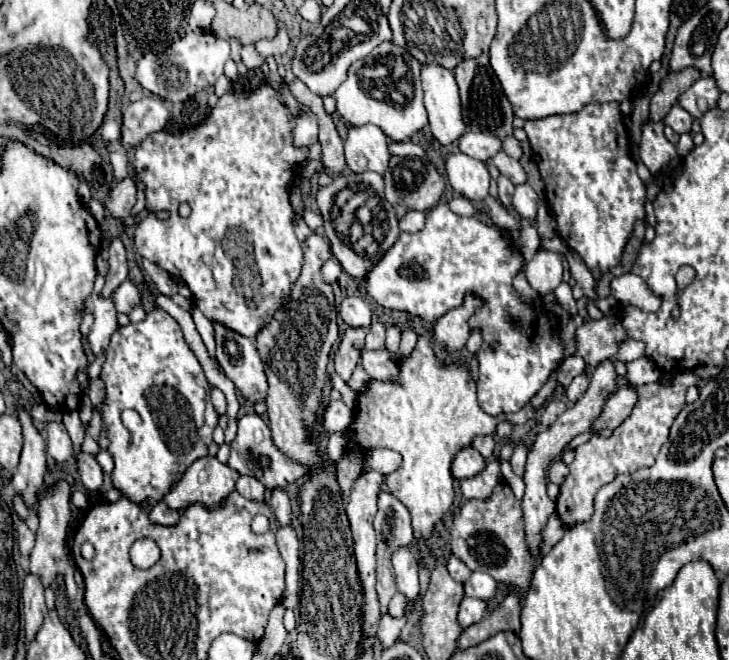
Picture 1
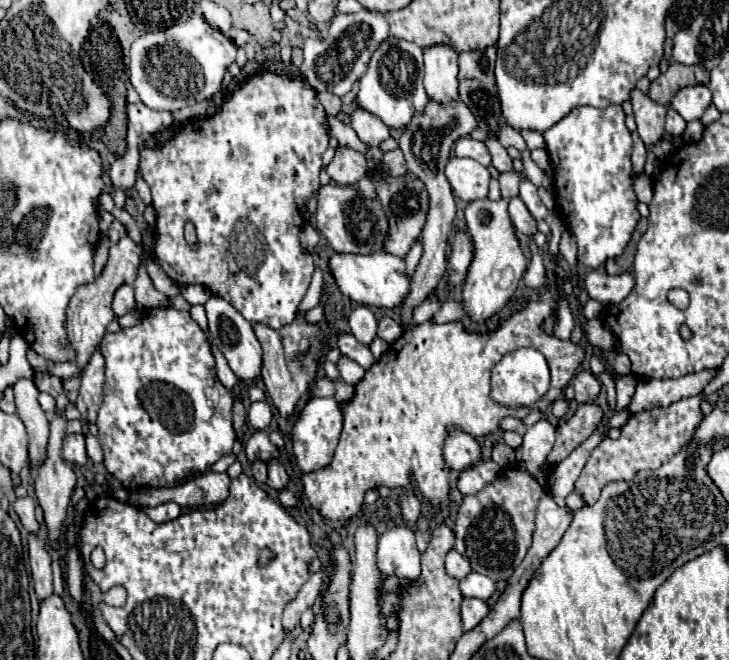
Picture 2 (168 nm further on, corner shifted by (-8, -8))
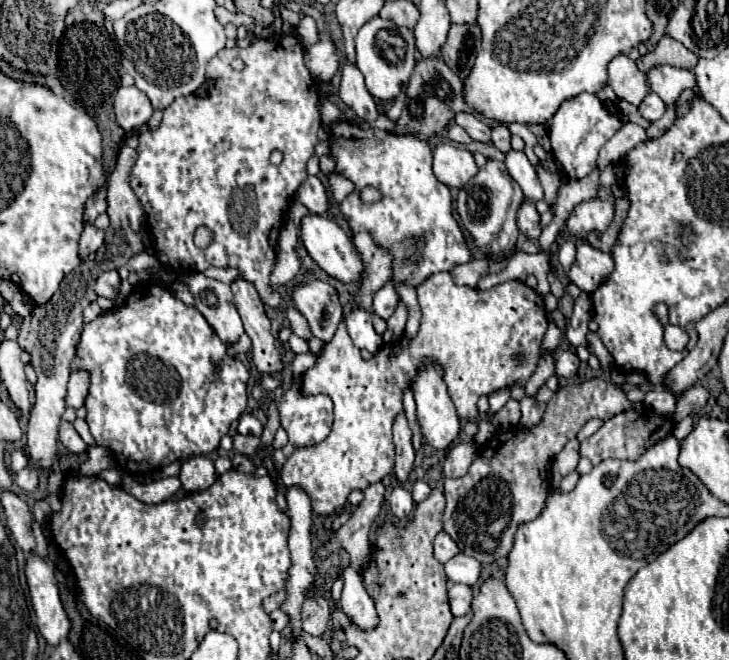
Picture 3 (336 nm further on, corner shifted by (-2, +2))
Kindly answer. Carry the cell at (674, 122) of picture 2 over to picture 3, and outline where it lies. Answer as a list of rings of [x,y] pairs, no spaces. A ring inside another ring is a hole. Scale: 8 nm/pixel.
[[[650,94],[650,96],[646,96],[646,100],[640,104],[638,110],[640,110],[640,114],[642,114],[646,120],[656,122],[656,120],[660,120],[662,114],[666,112],[666,104],[660,100],[660,96]]]

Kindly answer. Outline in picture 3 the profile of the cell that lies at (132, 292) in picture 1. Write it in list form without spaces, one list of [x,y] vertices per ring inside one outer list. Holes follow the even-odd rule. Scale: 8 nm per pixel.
[[[110,270],[110,272],[104,272],[98,280],[96,280],[96,294],[98,296],[104,296],[108,300],[114,300],[114,296],[118,294],[118,288],[120,288],[120,276],[116,270]]]

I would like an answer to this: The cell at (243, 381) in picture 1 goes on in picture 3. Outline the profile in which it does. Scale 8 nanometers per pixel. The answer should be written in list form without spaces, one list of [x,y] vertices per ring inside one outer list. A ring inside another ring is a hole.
[[[190,274],[186,284],[194,294],[196,308],[202,312],[218,338],[226,344],[236,344],[244,334],[244,326],[238,316],[230,284],[206,278],[204,274]]]

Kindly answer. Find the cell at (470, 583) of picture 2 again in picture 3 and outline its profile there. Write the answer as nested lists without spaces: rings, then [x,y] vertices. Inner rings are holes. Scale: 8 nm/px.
[[[466,554],[454,556],[454,560],[448,560],[444,564],[444,568],[446,568],[448,580],[456,582],[456,584],[474,586],[478,582],[478,576],[480,576],[480,564],[478,564],[478,560],[470,558]]]

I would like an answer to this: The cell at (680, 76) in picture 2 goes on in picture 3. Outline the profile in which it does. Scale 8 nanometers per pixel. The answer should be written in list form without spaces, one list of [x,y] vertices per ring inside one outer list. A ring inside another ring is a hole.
[[[664,36],[658,42],[656,50],[642,56],[636,64],[638,64],[638,70],[642,70],[642,72],[648,72],[648,70],[652,70],[656,66],[662,66],[662,64],[670,64],[674,68],[694,70],[694,66],[698,64],[698,58],[686,46],[678,44],[676,40],[670,40],[670,36]]]

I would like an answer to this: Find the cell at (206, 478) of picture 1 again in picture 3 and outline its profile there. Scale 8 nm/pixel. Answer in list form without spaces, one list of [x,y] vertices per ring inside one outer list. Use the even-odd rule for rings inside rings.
[[[194,456],[182,464],[180,482],[186,492],[196,494],[208,490],[216,482],[216,468],[208,456]]]

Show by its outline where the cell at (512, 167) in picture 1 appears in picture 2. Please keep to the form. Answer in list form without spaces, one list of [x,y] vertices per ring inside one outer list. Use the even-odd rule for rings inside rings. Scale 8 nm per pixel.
[[[488,138],[488,140],[484,140],[484,144],[486,144],[486,148],[488,148],[490,156],[492,156],[492,166],[494,166],[498,172],[508,172],[508,170],[512,170],[512,158],[508,156],[506,148],[504,148],[498,140]]]

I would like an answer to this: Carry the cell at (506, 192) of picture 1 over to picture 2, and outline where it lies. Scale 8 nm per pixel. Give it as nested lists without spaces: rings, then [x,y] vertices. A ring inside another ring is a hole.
[[[518,196],[510,200],[508,212],[510,212],[518,232],[522,232],[524,236],[534,236],[536,234],[536,220],[532,218],[532,214],[528,212],[528,208],[524,206],[524,202]]]

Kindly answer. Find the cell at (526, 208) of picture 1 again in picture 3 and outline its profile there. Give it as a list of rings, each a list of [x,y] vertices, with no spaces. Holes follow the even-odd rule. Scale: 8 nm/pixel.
[[[510,150],[506,154],[506,168],[508,168],[508,174],[514,178],[514,182],[522,188],[524,196],[530,200],[530,202],[538,202],[544,198],[544,192],[542,192],[542,186],[540,186],[540,180],[536,176],[536,170],[534,166],[528,162],[526,154],[524,152],[514,152]]]

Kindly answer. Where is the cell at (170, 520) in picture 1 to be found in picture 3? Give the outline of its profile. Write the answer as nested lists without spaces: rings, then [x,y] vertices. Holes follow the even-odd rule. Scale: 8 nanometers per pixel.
[[[164,478],[164,480],[150,482],[150,484],[138,484],[134,480],[123,479],[121,486],[128,494],[132,494],[134,498],[138,498],[144,504],[162,504],[162,502],[170,500],[172,494],[180,488],[180,480]]]

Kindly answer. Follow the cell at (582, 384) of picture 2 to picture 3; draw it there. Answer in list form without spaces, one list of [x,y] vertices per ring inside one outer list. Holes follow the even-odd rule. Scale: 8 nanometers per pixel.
[[[560,352],[556,358],[556,374],[562,378],[576,376],[578,366],[580,366],[580,360],[574,352]]]

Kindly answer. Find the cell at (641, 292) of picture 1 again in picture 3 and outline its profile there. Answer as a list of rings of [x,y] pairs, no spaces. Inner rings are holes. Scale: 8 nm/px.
[[[588,242],[576,244],[576,260],[570,268],[568,278],[586,294],[592,294],[598,286],[608,282],[614,272],[614,260],[610,254],[598,252]]]

